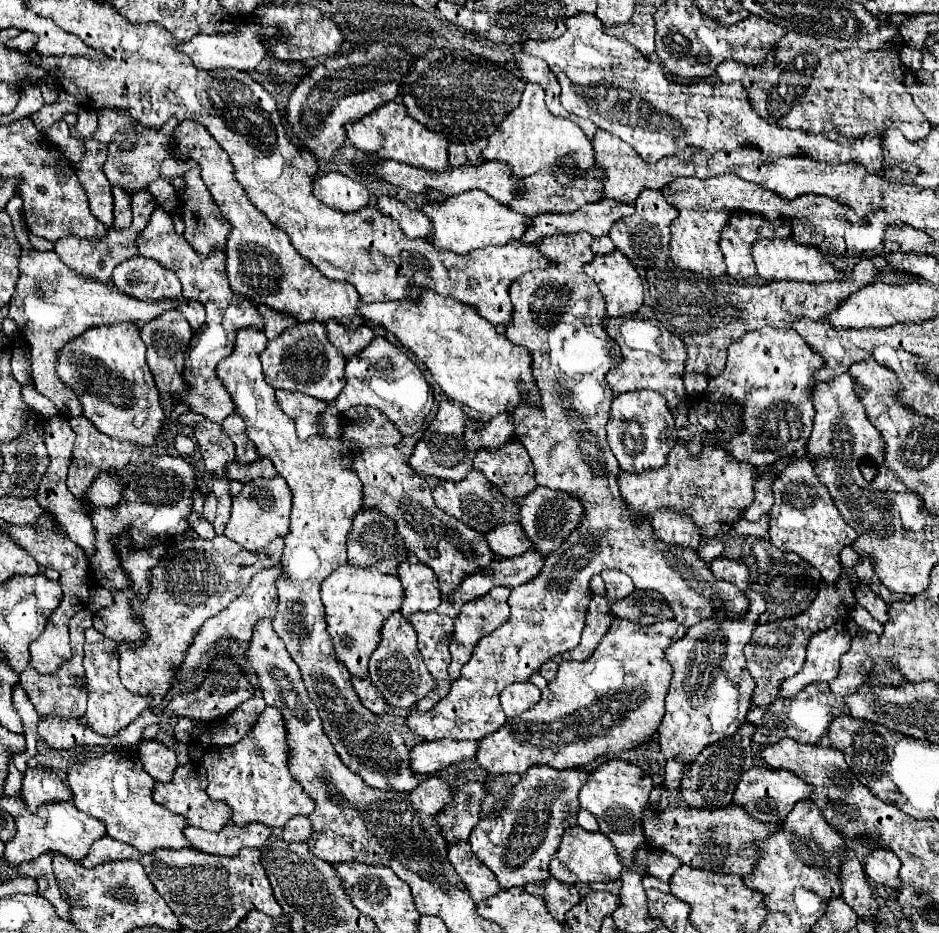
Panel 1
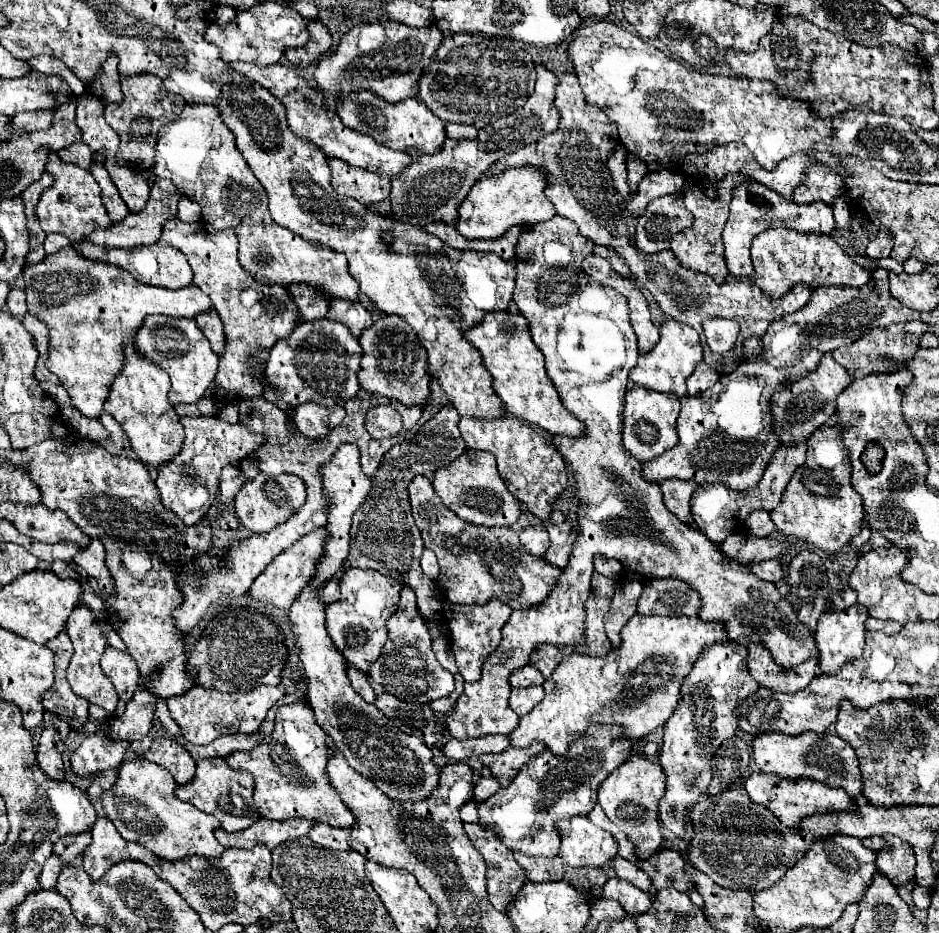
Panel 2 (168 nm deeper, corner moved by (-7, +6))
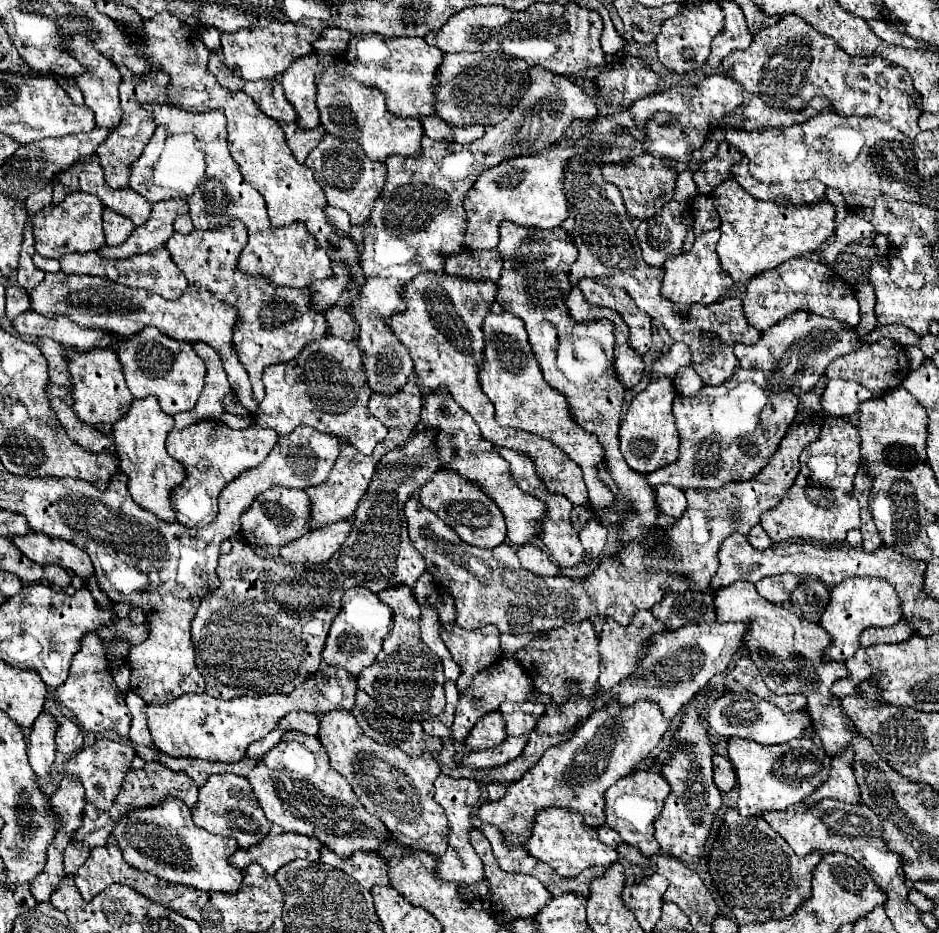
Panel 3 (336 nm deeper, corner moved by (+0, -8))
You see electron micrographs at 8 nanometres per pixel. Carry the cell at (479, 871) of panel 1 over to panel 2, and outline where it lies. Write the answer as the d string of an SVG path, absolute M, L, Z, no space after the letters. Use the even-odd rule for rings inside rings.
M464 824L464 830L474 842L476 850L484 856L488 866L488 902L504 912L506 904L514 898L514 894L522 888L526 874L514 860L512 852L490 832L484 830L480 824Z

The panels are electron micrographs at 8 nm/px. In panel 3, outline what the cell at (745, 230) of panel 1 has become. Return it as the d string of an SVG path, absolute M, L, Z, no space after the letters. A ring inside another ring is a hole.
M727 178L711 192L713 204L721 216L719 258L735 282L749 282L753 276L823 246L835 234L835 204L827 198L809 206L785 208L765 202L745 192L735 178Z

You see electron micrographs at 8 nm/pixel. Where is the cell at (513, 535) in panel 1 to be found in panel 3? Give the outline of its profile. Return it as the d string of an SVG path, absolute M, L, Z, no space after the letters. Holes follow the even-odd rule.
M525 544L519 548L517 552L519 562L525 570L537 574L537 576L555 576L559 574L557 566L551 562L551 558L547 556L547 552L543 552L539 546L535 544Z

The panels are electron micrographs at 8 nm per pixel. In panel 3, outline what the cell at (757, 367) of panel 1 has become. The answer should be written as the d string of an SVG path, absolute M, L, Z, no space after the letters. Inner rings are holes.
M829 380L825 394L823 394L823 412L827 416L853 416L857 408L865 400L881 398L885 392L869 392L865 386L853 380Z

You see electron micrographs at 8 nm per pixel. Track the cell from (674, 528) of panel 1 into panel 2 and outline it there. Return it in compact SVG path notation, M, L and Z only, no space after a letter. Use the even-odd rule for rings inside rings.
M666 480L660 484L662 494L664 494L664 504L666 508L682 522L692 522L692 510L690 510L690 500L696 490L696 484L692 482L682 482L682 480Z

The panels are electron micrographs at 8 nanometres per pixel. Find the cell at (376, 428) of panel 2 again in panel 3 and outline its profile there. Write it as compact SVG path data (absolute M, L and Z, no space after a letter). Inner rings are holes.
M335 336L315 340L291 362L269 366L263 384L267 394L253 418L261 428L273 428L279 436L291 434L297 426L311 426L349 442L361 454L371 454L387 436L387 428L367 410L371 388L365 376L363 350L355 340L345 342Z

